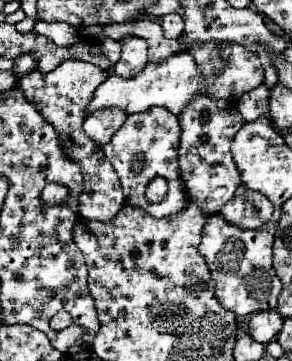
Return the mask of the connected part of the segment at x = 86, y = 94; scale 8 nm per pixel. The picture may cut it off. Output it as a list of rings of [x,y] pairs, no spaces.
[[[66,61],[52,73],[42,75],[40,71],[30,71],[16,81],[16,87],[24,93],[24,97],[28,101],[34,101],[40,115],[56,129],[64,155],[80,165],[84,175],[84,191],[78,197],[80,215],[92,221],[110,221],[124,205],[122,187],[116,177],[116,171],[112,169],[112,163],[104,157],[102,147],[96,141],[92,141],[82,129],[82,123],[86,119],[86,107],[94,97],[96,87],[104,83],[108,75],[110,69],[100,69],[84,61]]]

